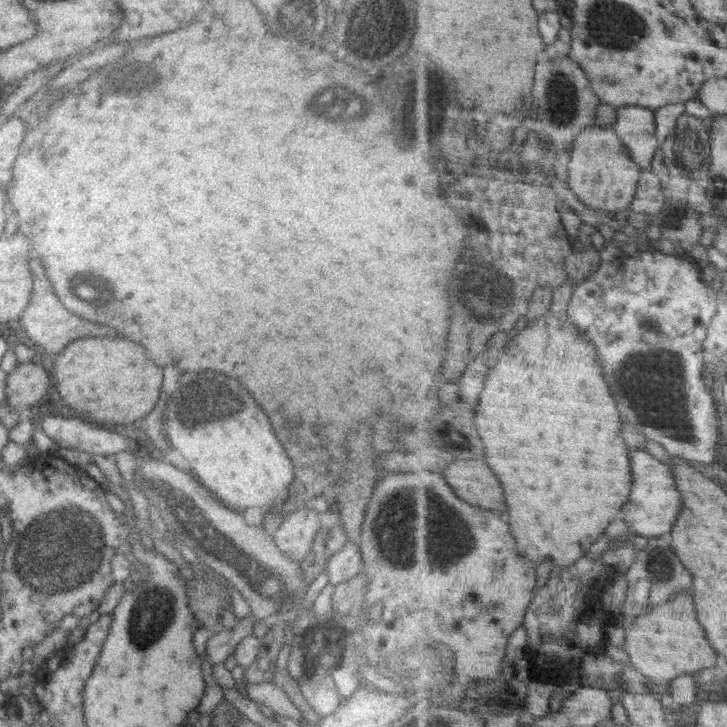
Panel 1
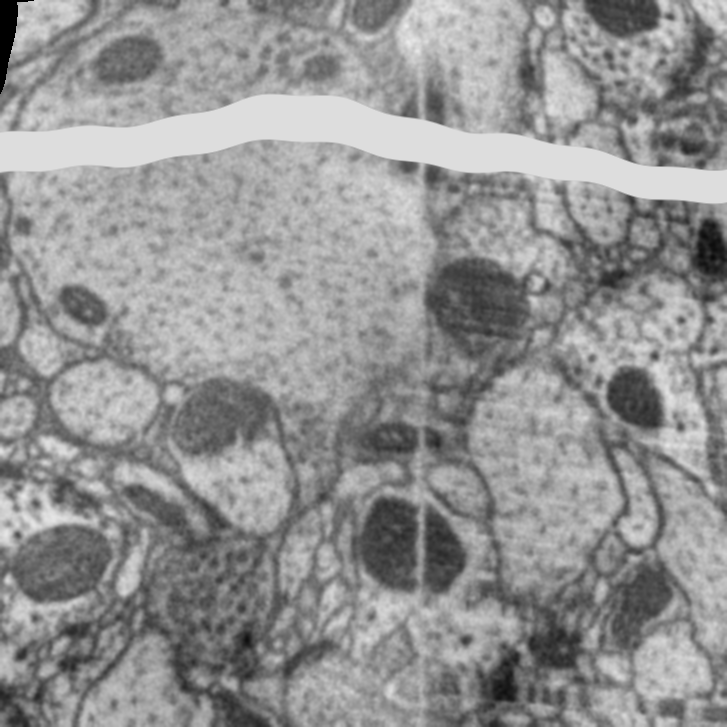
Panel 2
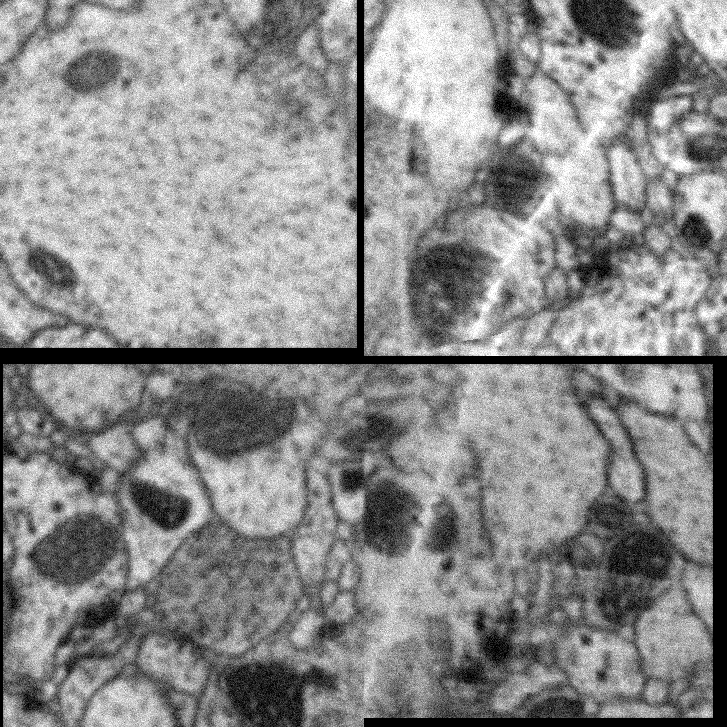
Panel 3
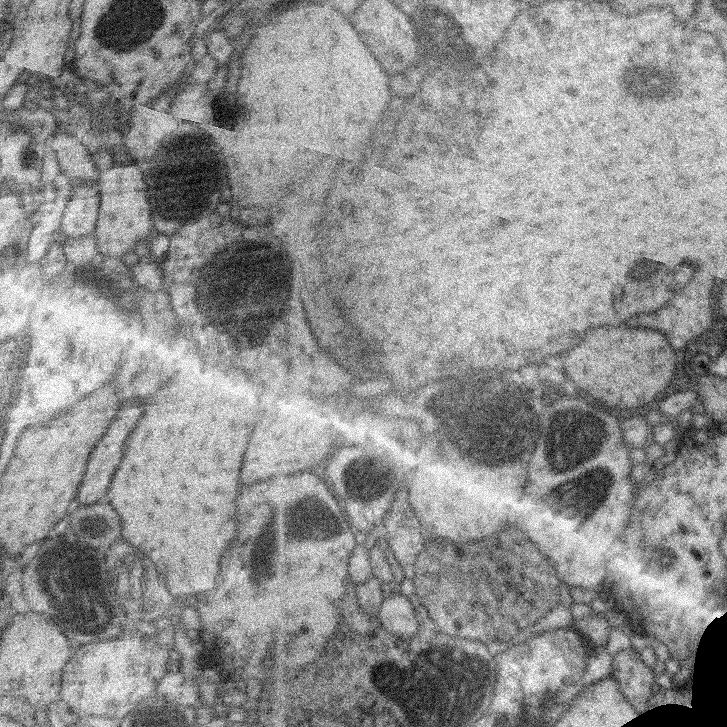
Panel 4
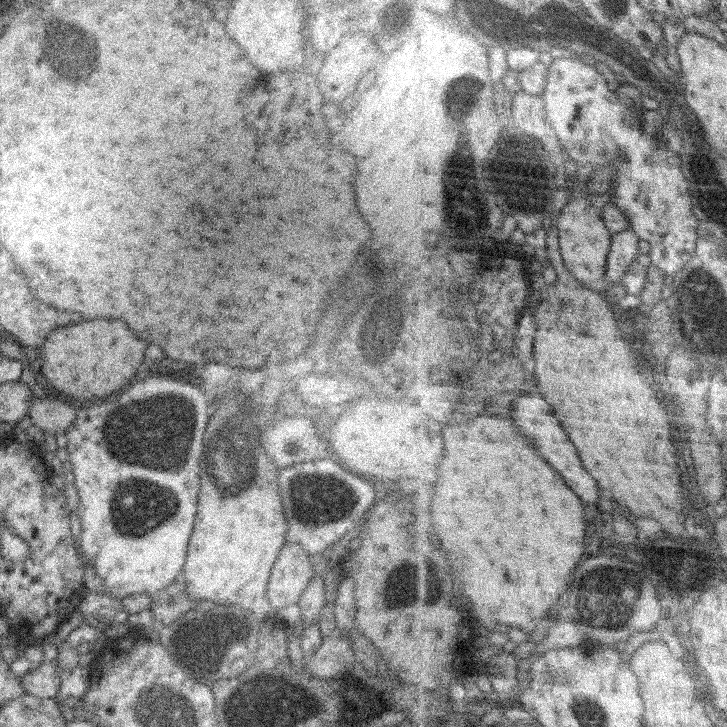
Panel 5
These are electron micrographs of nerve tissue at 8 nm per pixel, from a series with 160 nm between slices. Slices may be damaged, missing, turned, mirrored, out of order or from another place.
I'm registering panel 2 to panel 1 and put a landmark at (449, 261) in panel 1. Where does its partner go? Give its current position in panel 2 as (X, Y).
(449, 273)

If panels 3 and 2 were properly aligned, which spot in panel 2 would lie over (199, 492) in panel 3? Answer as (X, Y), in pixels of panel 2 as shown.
(185, 505)

